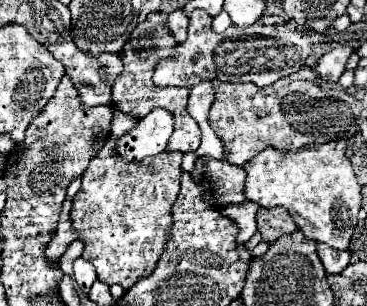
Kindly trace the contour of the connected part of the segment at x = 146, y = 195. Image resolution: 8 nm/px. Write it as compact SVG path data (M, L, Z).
M114 110L110 136L102 150L90 160L90 166L82 174L82 188L74 196L70 220L76 230L78 240L84 244L82 258L94 264L98 280L104 284L120 284L124 290L128 290L134 282L138 282L144 276L150 276L156 268L160 256L166 250L168 234L172 230L172 204L180 190L180 152L160 152L156 156L150 156L140 162L128 162L126 158L118 156L116 152L116 140L126 134L132 126L136 126L136 118L130 114L124 114L120 110Z

